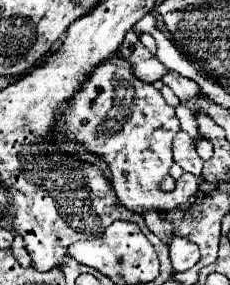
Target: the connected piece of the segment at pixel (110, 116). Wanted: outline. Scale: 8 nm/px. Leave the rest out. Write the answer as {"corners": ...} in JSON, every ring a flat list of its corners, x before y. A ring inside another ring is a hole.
{"corners":[[113,56,95,68,59,120,61,126,57,126,57,134,67,134,109,164,111,184,125,208,139,214,145,210,177,208,197,192,191,184,183,194,181,190,161,190,161,182,169,176,173,164,171,142,179,130,179,120,175,110,165,104,161,92,137,80,125,60]]}

